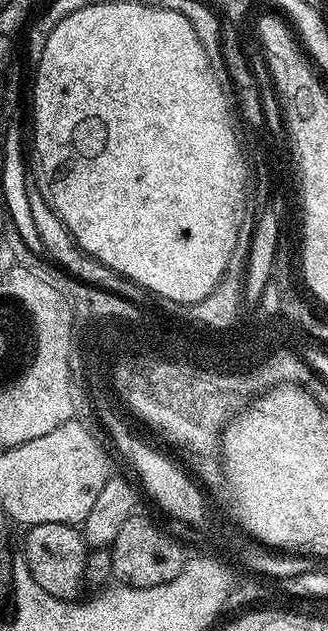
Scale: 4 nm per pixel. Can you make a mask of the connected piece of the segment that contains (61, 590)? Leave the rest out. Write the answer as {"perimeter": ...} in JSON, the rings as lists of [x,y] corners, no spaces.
{"perimeter":[[[41,523],[30,526],[23,537],[22,564],[29,575],[49,595],[69,601],[80,596],[79,588],[84,588],[84,573],[89,554],[89,547],[84,544],[80,530],[65,523]]]}

